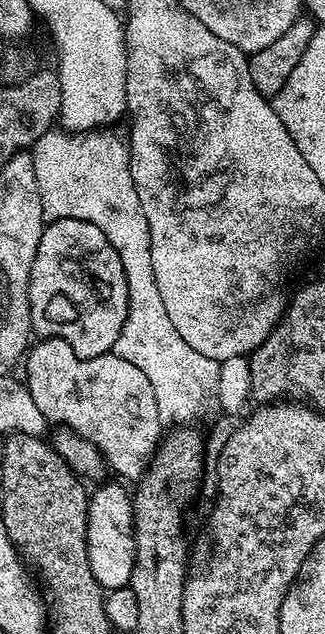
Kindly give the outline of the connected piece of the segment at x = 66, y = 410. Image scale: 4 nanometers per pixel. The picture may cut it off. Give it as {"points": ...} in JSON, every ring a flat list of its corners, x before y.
{"points":[[49,337,38,342,40,345,32,344,29,352,25,357,25,365,27,361,27,377,25,376,26,384,31,390,31,398,33,403,37,403,37,411,41,411,41,415,47,417,48,422,57,423,56,426,66,427,74,433,78,433,84,437,89,443,96,446,105,458,106,464,111,465,123,477,132,477,138,479,147,472,147,466,151,464,156,452,157,446,161,441,161,424,157,413,157,399,154,398,153,388,149,385,149,381,133,364,126,362,125,359,116,356,114,352,103,354,102,357,78,357,73,351,73,347,69,347,69,343,60,340,59,337]]}

